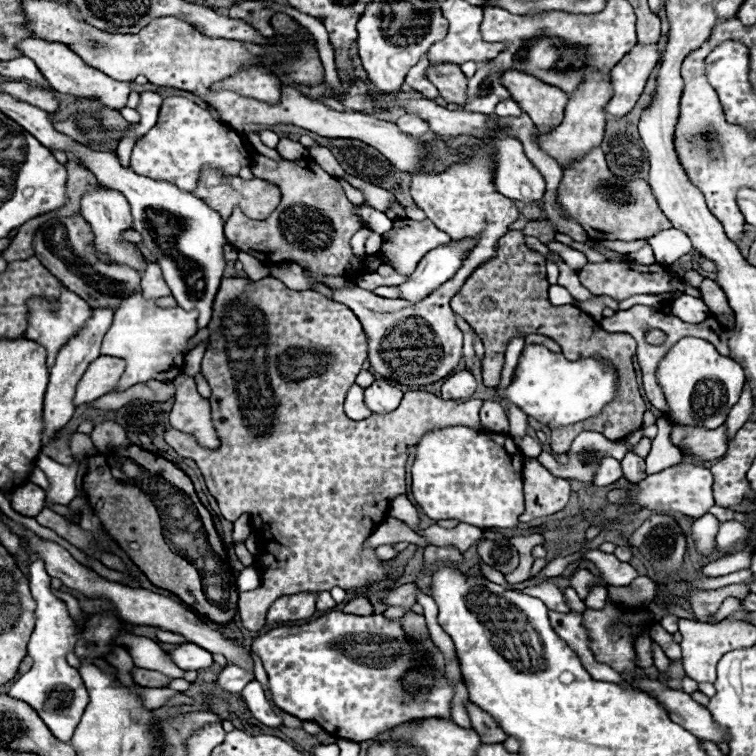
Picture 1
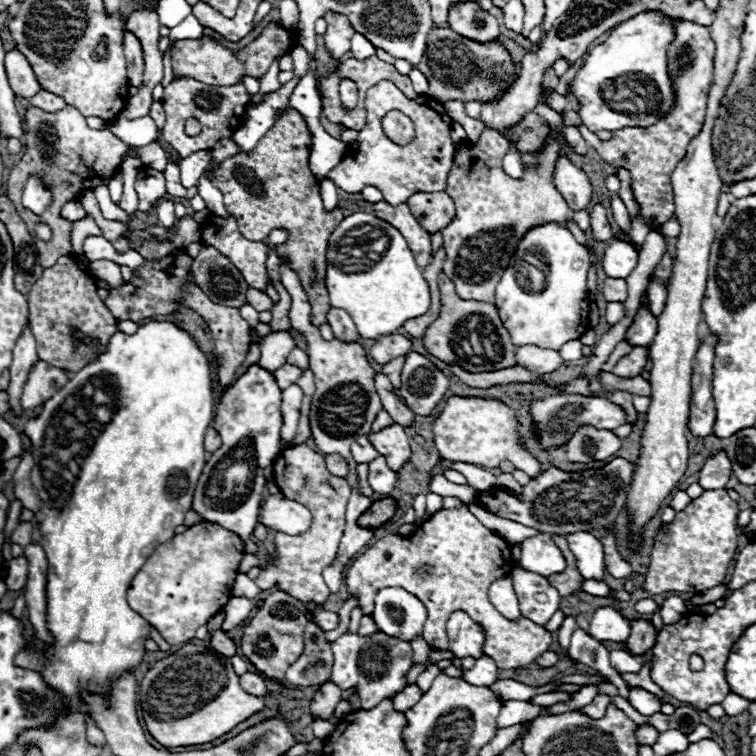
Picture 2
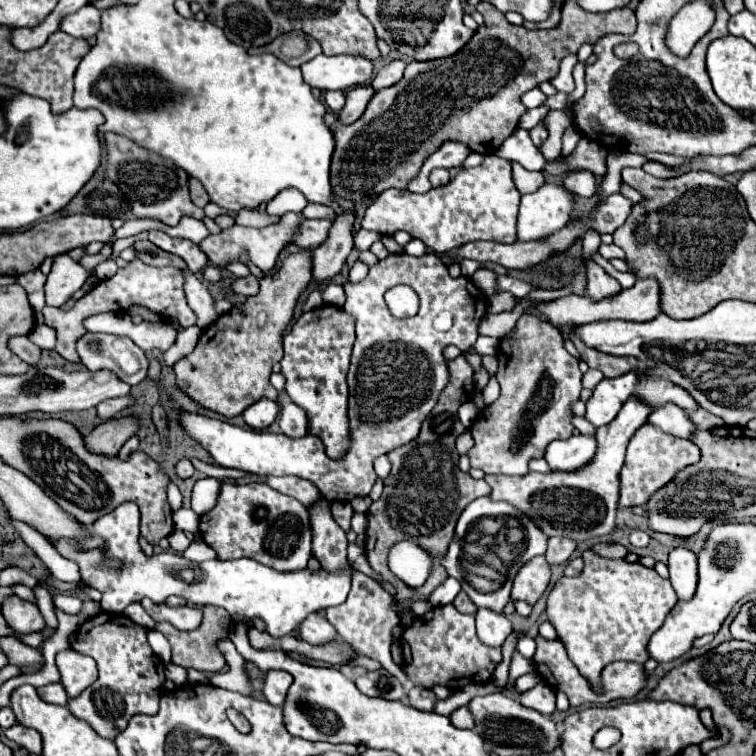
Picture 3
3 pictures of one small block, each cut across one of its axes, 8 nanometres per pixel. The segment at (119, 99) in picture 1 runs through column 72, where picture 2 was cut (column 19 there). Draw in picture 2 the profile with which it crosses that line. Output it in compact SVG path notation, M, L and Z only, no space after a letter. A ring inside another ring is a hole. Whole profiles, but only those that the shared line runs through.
M16 48L6 52L4 66L6 66L6 74L8 74L10 86L16 92L16 96L30 98L30 96L36 96L42 90L42 86L38 84L38 80L34 76L32 66L28 64L28 60Z

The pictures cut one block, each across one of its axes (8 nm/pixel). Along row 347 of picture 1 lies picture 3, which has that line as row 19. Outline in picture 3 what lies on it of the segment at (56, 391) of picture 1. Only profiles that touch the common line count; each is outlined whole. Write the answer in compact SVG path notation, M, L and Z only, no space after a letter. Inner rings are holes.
M92 4L84 6L76 14L70 14L62 20L60 26L62 32L74 36L74 38L90 38L96 36L100 30L100 10L94 8Z

